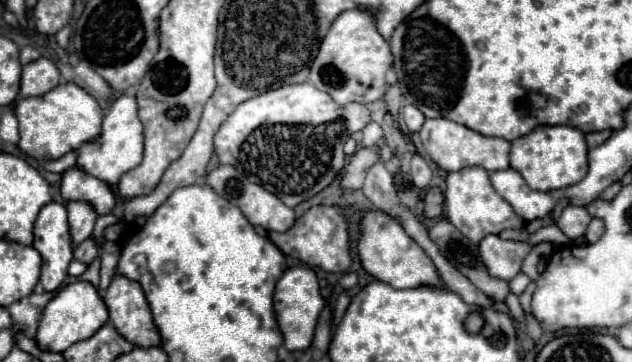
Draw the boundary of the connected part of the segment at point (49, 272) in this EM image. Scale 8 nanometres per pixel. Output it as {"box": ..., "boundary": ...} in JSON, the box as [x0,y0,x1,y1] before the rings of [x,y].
{"box":[33,202,73,292],"boundary":[[[49,202],[41,208],[35,222],[33,248],[43,258],[41,286],[45,292],[57,292],[67,278],[69,262],[73,260],[71,234],[67,224],[67,208],[57,202]]]}

